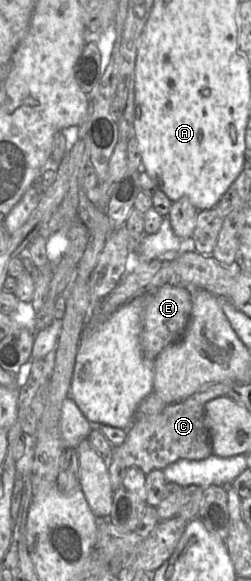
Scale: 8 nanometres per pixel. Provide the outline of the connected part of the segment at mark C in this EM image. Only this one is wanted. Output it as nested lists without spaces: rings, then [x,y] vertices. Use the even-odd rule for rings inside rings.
[[[189,397],[181,402],[166,405],[159,413],[136,418],[127,430],[126,439],[118,446],[113,446],[110,457],[116,462],[122,462],[125,467],[136,466],[145,474],[154,469],[163,470],[168,465],[180,459],[203,460],[212,455],[209,430],[204,418],[204,405]]]

